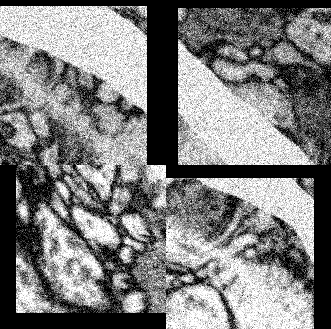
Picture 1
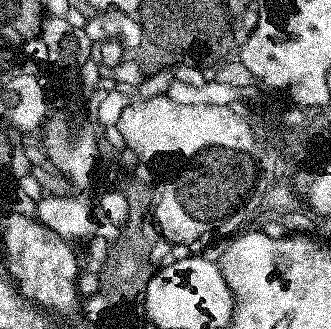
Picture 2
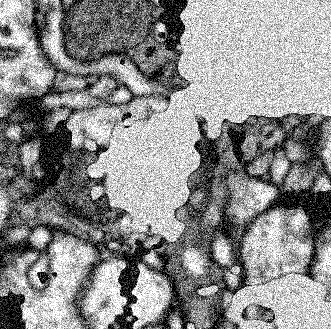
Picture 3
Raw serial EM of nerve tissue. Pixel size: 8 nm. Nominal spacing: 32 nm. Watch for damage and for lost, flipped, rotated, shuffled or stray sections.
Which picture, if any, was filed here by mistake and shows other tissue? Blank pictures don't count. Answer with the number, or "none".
none

